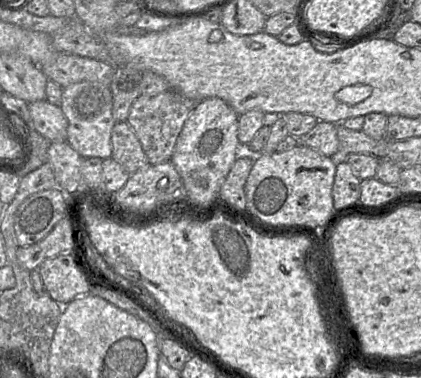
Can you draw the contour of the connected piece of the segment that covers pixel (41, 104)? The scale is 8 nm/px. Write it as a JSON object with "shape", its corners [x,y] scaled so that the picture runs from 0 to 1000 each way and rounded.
{"shape":[[[95,265],[67,272],[76,333],[119,378],[157,376],[162,320],[140,280]]]}

